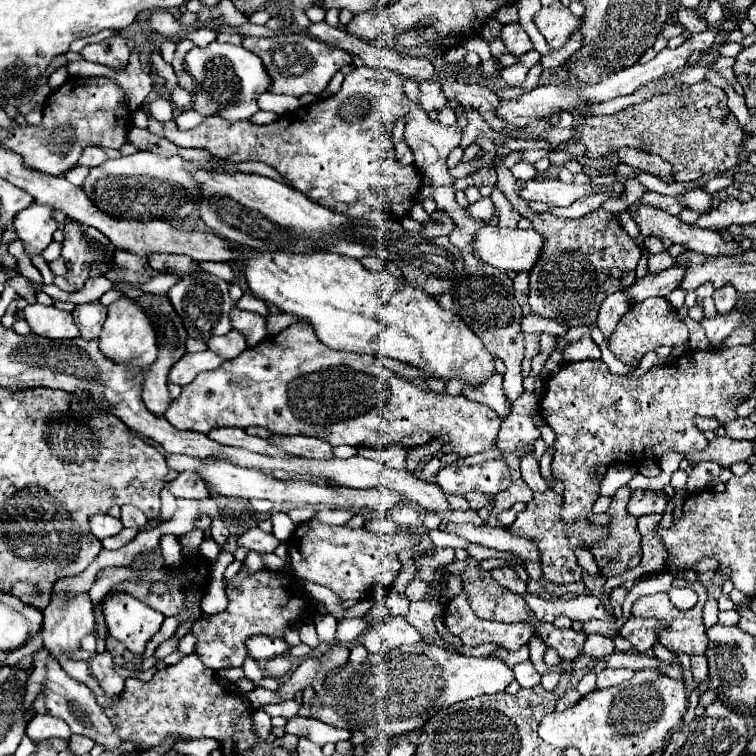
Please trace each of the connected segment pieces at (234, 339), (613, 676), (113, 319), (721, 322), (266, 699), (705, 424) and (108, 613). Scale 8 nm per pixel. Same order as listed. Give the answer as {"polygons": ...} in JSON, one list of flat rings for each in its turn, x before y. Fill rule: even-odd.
{"polygons":[[[232,329,232,331,226,333,226,335,210,337,210,339,208,339,208,347,210,347,212,351,218,351,224,359,234,359,234,357,238,357,238,355,246,349,246,341,244,341,244,337,240,335,240,331]],[[602,669,598,673,598,689,606,689,606,687,614,687,620,685,624,681,628,681,634,675,634,671,630,669]],[[120,297,112,305,108,305,108,317,104,329,100,333,100,351,108,359,116,359,122,363,130,363,134,367,144,367,154,363,158,345,156,345,156,331,150,323,148,313,130,297]],[[732,309,726,315,716,315,714,319,702,319,700,327,706,331,710,345,718,347,736,327,740,327,740,319,742,315,738,315,738,311]],[[258,687,258,689,250,691,250,693,244,693,244,695,246,695,246,703,250,703,250,707,254,707,254,709,258,709,264,703,282,703,278,693,262,689,262,687]],[[698,417,698,419,694,419,694,423,700,431,716,431,722,427,722,423,718,419,710,419,710,417]],[[124,591,108,593,102,599,102,613,108,633,136,655,146,649,146,643,154,637,164,621,162,613]]]}

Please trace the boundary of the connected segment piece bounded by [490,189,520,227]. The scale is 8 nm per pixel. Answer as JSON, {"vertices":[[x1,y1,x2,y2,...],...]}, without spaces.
{"vertices":[[494,189,490,199,494,201,496,213,498,213,498,227,518,227,520,213,510,205,510,202,500,189]]}

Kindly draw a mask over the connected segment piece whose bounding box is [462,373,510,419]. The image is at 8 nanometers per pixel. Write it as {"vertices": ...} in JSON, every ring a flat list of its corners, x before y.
{"vertices":[[494,373,486,383,480,383,478,387,466,385,462,389,462,395,470,401,478,401,478,403,488,405,502,419,508,417,508,413,510,413,510,405,506,403,506,395,502,391,502,375,500,373]]}

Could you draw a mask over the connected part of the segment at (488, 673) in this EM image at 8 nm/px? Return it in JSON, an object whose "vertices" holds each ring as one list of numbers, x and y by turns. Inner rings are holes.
{"vertices":[[402,645,384,655,368,655,362,665,342,667,322,697,312,699,312,717,342,729,360,729,368,741,388,745,390,737,420,729,442,707,478,695,500,693,514,679,514,671,498,657,468,657,436,645]]}

